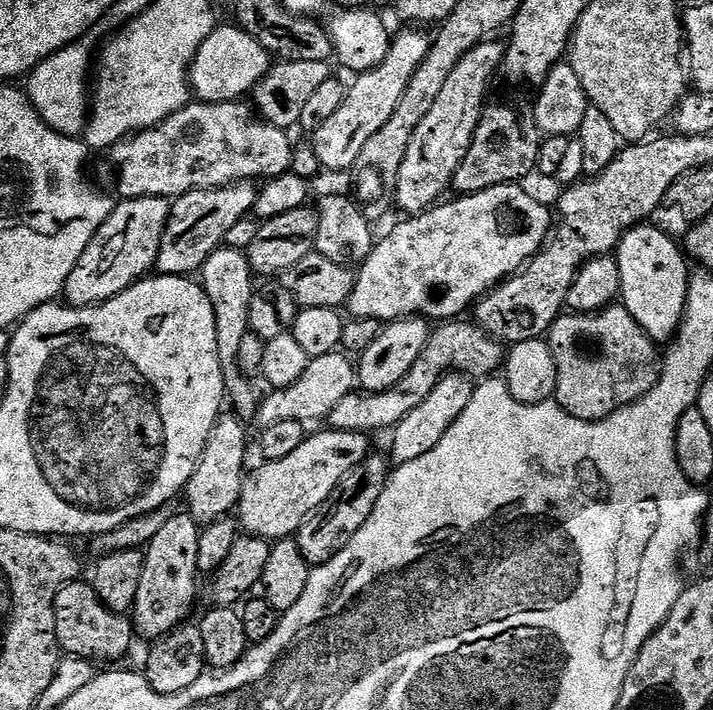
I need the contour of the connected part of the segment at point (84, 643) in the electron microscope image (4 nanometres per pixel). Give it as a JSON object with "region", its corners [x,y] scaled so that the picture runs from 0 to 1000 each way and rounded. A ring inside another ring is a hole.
{"region":[[[116,815],[101,817],[81,831],[76,848],[79,897],[86,920],[130,932],[168,930],[185,913],[188,880],[175,863],[154,859],[140,846],[128,821]]]}

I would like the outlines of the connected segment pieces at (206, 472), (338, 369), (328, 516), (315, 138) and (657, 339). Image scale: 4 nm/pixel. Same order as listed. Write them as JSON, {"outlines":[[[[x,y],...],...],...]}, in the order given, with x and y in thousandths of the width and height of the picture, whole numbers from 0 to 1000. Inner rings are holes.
{"outlines":[[[[311,583],[303,590],[300,606],[295,606],[295,617],[261,689],[261,721],[273,730],[276,738],[290,741],[332,720],[345,675],[342,646],[348,642],[348,603],[349,599],[335,586]]],[[[477,493],[452,499],[452,504],[433,506],[429,527],[424,527],[418,538],[412,538],[405,546],[383,551],[377,569],[376,565],[366,568],[363,596],[374,600],[391,592],[459,593],[463,577],[468,577],[468,572],[474,572],[474,566],[480,566],[480,561],[485,561],[485,555],[491,555],[501,545],[499,521],[495,503]]],[[[519,639],[502,656],[496,656],[496,662],[491,662],[491,668],[480,673],[480,679],[474,679],[468,696],[463,696],[460,706],[421,742],[421,773],[433,796],[463,792],[463,786],[474,782],[488,768],[491,758],[496,758],[496,752],[502,752],[502,746],[513,741],[513,730],[525,724],[525,713],[530,713],[530,701],[536,701],[536,690],[546,669],[546,644]]],[[[572,37],[568,45],[550,51],[550,63],[541,82],[530,94],[518,101],[504,103],[499,113],[491,118],[485,138],[478,152],[471,156],[459,172],[452,172],[446,183],[436,187],[435,201],[440,217],[446,223],[450,238],[466,242],[482,242],[498,238],[502,217],[508,217],[508,206],[547,172],[547,161],[553,161],[553,149],[569,132],[569,121],[575,121],[575,110],[592,93],[600,75],[603,61],[602,46],[583,37]]],[[[905,313],[872,334],[861,363],[872,386],[872,431],[921,486],[935,486],[954,465],[965,424],[968,376],[955,345],[919,314]]]]}

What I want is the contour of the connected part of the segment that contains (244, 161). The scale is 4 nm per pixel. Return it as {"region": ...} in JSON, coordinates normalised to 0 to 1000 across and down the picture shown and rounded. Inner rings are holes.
{"region":[[[266,144],[238,166],[216,180],[203,180],[177,197],[168,199],[154,211],[160,230],[168,235],[168,276],[177,282],[227,276],[245,279],[273,265],[314,265],[318,259],[365,256],[372,251],[394,248],[410,235],[412,197],[397,180],[362,166],[352,145],[321,144],[289,146]]]}

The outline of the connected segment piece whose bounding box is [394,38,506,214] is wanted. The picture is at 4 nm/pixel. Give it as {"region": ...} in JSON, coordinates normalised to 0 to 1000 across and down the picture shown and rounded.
{"region":[[[696,54],[666,62],[642,87],[642,93],[637,93],[631,110],[626,110],[626,121],[620,121],[603,161],[597,161],[586,183],[581,183],[581,194],[575,194],[575,206],[569,210],[569,223],[564,223],[564,239],[558,239],[553,282],[572,297],[568,300],[600,297],[621,277],[617,275],[623,269],[634,265],[637,245],[642,234],[648,234],[648,223],[654,223],[659,200],[665,200],[673,163],[686,139],[684,117],[696,100],[703,100],[708,72],[708,63],[700,62]]]}

